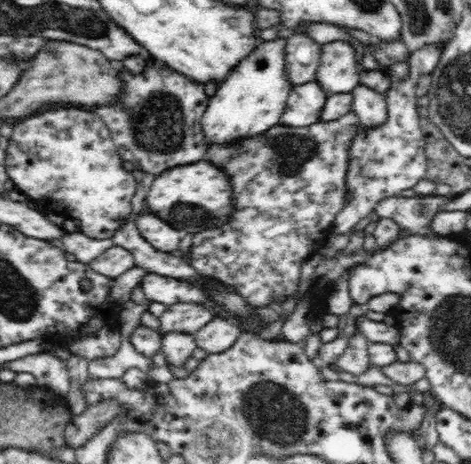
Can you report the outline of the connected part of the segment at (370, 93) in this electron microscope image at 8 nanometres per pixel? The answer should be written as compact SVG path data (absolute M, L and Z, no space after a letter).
M363 84L354 87L351 93L352 111L356 113L361 126L376 128L388 120L388 107L384 94Z

